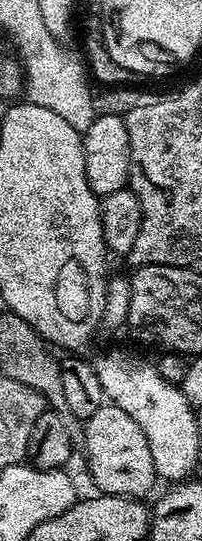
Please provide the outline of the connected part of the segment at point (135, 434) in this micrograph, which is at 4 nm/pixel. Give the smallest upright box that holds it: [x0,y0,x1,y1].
[85,405,158,500]

